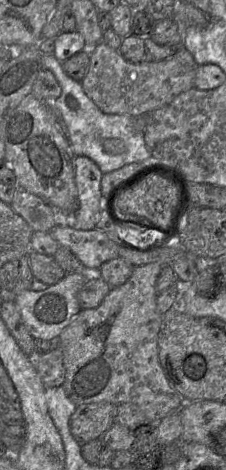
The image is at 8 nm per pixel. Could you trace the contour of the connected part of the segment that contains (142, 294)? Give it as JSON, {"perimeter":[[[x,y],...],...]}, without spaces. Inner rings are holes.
{"perimeter":[[[154,262],[134,267],[125,283],[112,287],[98,307],[80,309],[59,335],[58,345],[63,353],[65,368],[65,380],[61,386],[76,405],[94,402],[113,405],[132,403],[144,412],[148,423],[157,423],[167,415],[178,412],[185,404],[169,383],[159,361],[158,334],[164,315],[157,308],[156,281],[162,266]]]}

